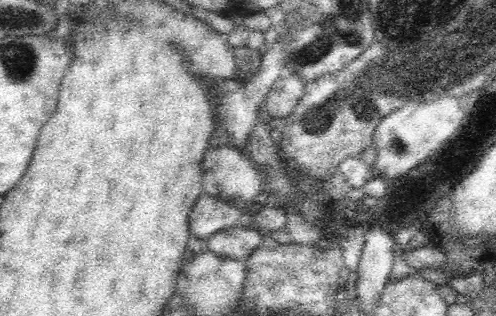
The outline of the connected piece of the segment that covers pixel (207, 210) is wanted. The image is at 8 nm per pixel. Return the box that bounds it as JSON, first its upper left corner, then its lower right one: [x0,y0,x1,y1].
[189,192,243,239]

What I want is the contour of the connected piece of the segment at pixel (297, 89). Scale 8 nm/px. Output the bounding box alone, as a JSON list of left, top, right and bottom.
[262,73,306,119]

